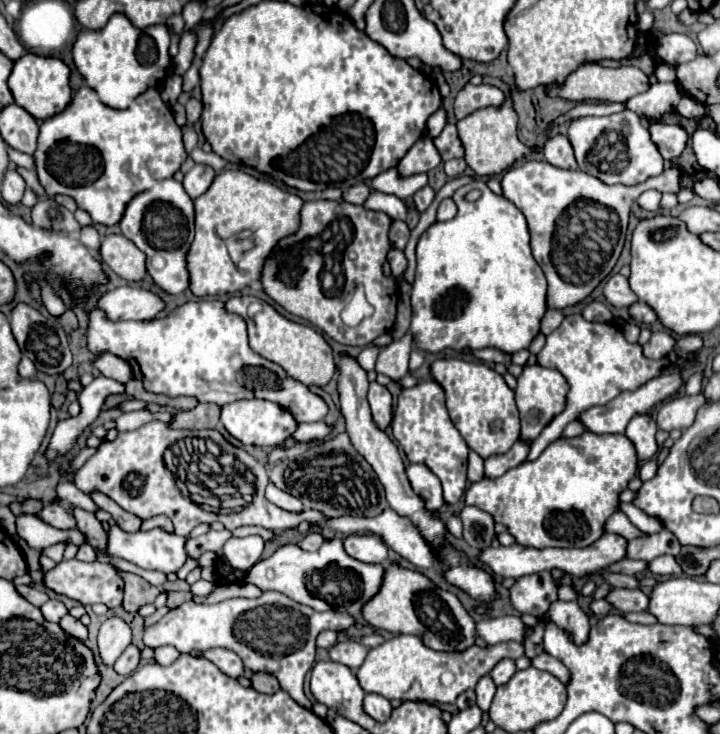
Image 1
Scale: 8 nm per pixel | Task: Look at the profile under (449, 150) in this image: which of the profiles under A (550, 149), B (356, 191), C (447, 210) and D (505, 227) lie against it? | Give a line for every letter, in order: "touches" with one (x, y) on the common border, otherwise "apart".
A: apart
B: apart
C: apart
D: apart

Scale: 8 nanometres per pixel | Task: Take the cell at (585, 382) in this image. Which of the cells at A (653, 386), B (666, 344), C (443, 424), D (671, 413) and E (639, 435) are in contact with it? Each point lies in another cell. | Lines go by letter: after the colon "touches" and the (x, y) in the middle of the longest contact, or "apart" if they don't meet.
A: touches (619, 394)
B: touches (648, 357)
C: apart
D: apart
E: apart

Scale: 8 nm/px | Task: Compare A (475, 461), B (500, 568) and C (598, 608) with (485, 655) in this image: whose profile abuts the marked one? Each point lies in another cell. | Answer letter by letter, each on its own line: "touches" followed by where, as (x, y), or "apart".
A: apart
B: apart
C: apart

